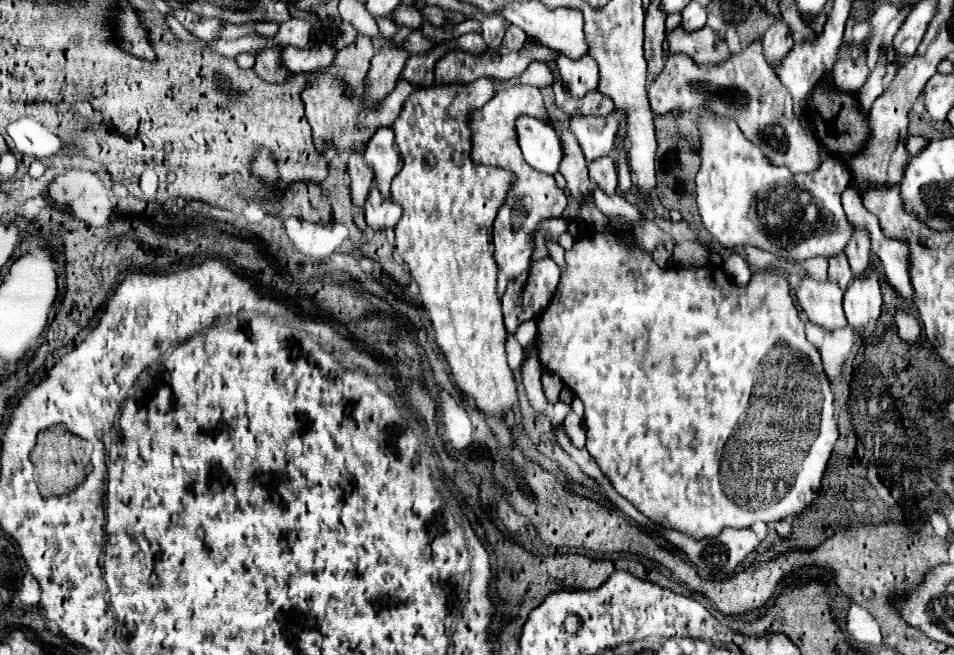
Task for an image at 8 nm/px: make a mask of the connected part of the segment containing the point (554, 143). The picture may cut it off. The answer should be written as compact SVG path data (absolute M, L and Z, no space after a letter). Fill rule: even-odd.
M521 116L517 120L517 132L527 164L539 172L555 174L565 156L557 130L551 124L543 124L531 116Z

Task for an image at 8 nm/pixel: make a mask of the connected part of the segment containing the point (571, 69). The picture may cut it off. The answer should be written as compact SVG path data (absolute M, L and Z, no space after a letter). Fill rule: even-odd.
M559 56L557 60L561 80L569 84L569 90L573 96L581 98L585 92L595 90L599 84L599 68L591 56L585 56L577 62L573 62L567 56Z

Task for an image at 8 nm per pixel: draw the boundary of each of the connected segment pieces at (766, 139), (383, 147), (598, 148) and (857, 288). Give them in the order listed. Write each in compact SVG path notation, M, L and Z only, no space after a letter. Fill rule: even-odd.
M751 44L739 54L733 54L721 66L701 68L689 56L667 56L663 72L649 86L649 102L657 114L669 114L673 108L693 110L707 108L717 116L733 118L741 132L767 156L775 166L787 166L793 174L813 172L819 168L819 142L803 132L797 116L793 114L791 94L779 82L777 74L763 60L761 46Z
M389 126L387 128L379 128L375 132L375 136L367 142L367 148L365 148L363 156L365 156L365 162L373 168L375 184L377 184L381 196L387 198L391 180L395 178L395 174L401 168L399 150L395 148L393 132L391 132Z
M611 112L605 118L595 118L595 116L571 118L571 130L579 140L579 146L587 162L603 158L611 152L613 138L621 122L623 122L623 112Z
M871 266L869 274L863 278L855 278L845 292L843 308L849 320L849 326L857 336L865 338L871 320L879 320L881 316L881 290L879 290L879 274L875 266Z

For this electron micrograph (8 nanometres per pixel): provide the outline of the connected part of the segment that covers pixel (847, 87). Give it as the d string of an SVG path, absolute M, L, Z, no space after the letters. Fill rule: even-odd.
M849 48L839 52L839 60L833 68L833 76L835 76L835 84L841 92L855 94L867 80L867 74L869 74L869 70L865 64L865 54L861 54L859 60L851 60Z

